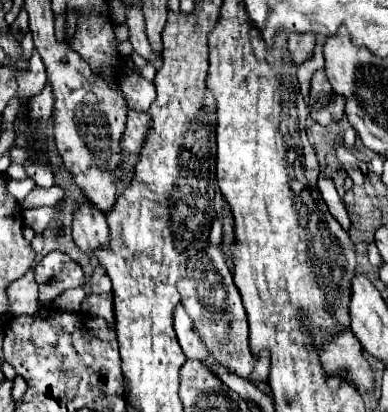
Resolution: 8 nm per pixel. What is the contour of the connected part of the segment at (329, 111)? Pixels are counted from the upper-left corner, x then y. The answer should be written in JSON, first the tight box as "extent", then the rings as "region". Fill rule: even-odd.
{"extent":[309,69,345,125],"region":[[[317,69],[313,73],[311,79],[311,93],[309,93],[309,111],[311,117],[319,123],[319,125],[331,125],[337,123],[343,117],[343,109],[345,109],[345,99],[341,95],[337,95],[323,69]]]}

